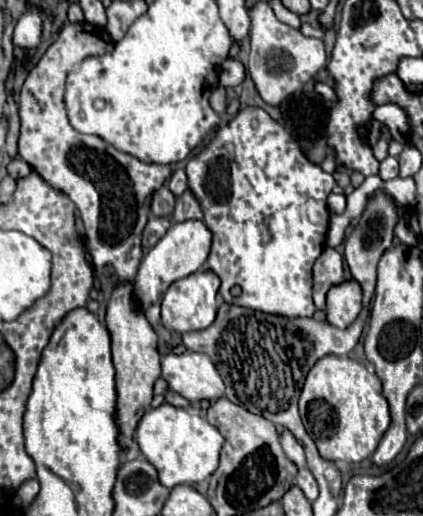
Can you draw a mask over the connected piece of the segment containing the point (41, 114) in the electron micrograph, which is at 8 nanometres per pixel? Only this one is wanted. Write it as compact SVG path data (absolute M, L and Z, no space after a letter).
M80 22L80 24L66 24L60 32L60 36L56 38L56 42L44 52L44 56L40 58L40 62L30 70L22 90L20 90L20 106L18 106L18 114L20 114L20 140L18 140L18 148L20 148L20 156L58 192L66 194L74 206L80 212L80 218L84 222L86 228L86 248L92 256L92 264L98 272L110 272L122 280L132 280L138 272L140 266L140 258L142 258L142 248L140 248L140 238L142 238L142 230L148 222L148 214L150 214L150 198L156 192L158 186L162 186L172 170L170 166L160 166L160 164L146 164L140 162L138 158L124 154L116 148L112 148L108 142L104 142L98 136L86 136L86 134L78 134L66 116L66 108L64 108L64 80L66 74L78 64L82 62L86 56L100 56L106 54L114 48L112 38L108 36L108 32L100 26L90 26L88 22Z

